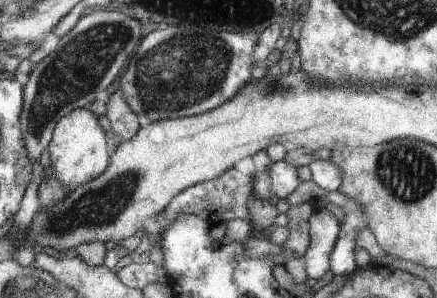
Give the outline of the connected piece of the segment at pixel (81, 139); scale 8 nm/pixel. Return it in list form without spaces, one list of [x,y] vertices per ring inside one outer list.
[[[87,107],[76,108],[55,125],[47,149],[51,158],[52,175],[59,185],[71,189],[97,178],[110,163],[111,151],[107,147],[105,131],[101,128],[98,117]]]

